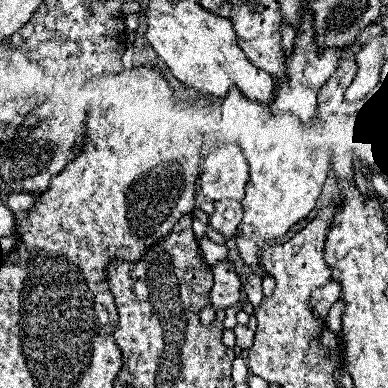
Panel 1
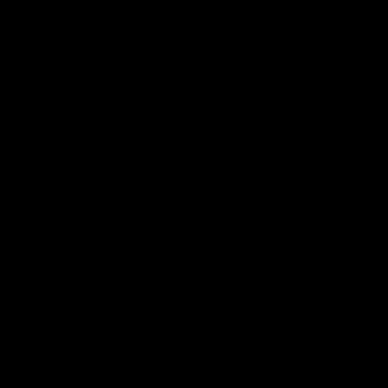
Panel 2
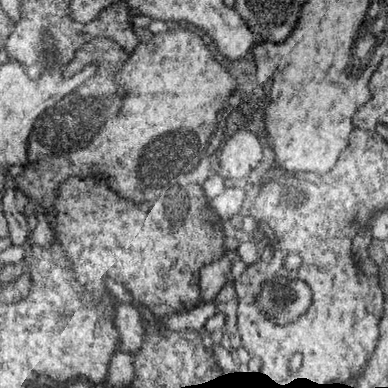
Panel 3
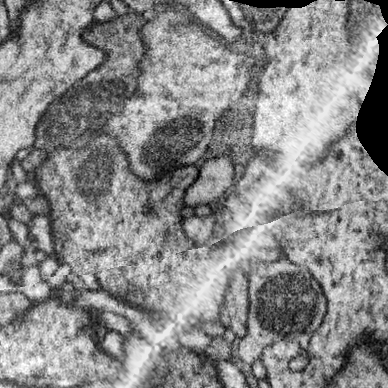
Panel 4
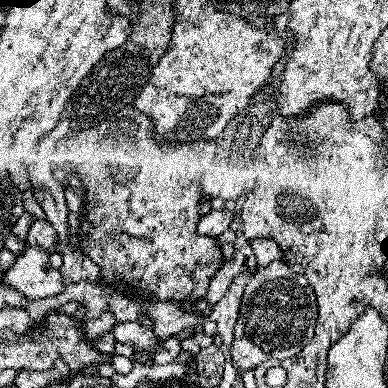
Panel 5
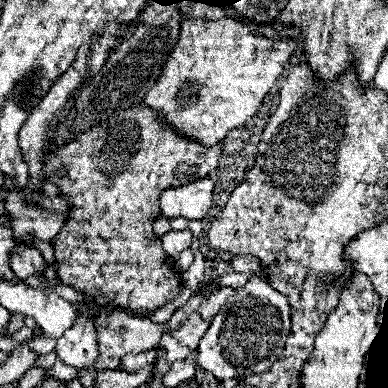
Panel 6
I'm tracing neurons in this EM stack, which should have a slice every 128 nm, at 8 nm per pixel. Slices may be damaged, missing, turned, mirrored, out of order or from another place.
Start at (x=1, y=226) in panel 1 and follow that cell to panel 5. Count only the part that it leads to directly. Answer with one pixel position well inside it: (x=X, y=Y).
(x=41, y=234)

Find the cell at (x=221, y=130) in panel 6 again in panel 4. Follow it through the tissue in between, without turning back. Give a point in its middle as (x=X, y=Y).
(x=189, y=80)

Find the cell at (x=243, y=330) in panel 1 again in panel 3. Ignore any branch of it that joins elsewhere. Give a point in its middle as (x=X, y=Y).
(x=228, y=301)

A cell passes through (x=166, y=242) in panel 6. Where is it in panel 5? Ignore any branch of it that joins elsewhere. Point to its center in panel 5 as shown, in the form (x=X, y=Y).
(x=215, y=222)

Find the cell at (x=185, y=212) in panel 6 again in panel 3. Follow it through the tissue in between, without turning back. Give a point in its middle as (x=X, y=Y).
(x=242, y=152)

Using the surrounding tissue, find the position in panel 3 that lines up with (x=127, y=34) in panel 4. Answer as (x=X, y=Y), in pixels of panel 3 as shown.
(x=134, y=36)

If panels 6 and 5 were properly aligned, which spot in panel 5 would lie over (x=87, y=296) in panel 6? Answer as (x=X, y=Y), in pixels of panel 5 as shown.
(x=117, y=280)

